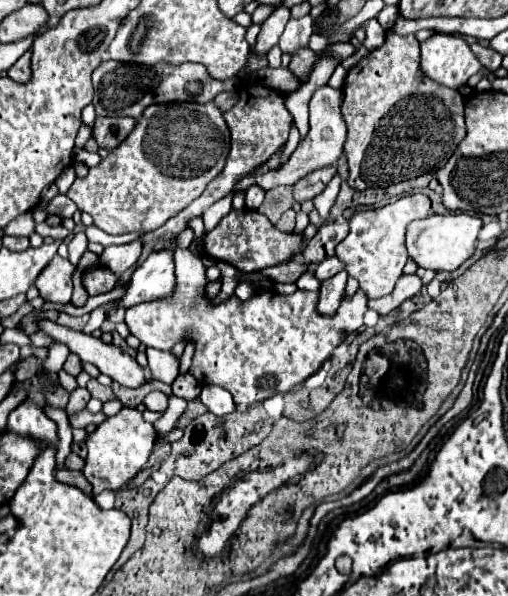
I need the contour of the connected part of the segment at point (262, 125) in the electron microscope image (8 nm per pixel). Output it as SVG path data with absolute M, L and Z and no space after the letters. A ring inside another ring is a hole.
M244 83L244 85L238 87L238 93L240 93L240 101L230 111L224 113L224 119L226 119L226 123L230 127L230 133L232 133L230 155L228 155L224 171L214 181L210 181L210 185L206 187L206 191L202 193L202 197L198 197L196 201L192 201L192 205L188 205L182 213L178 213L176 217L172 217L162 229L154 231L156 237L160 237L164 233L170 233L174 237L180 235L188 227L190 219L200 217L204 213L204 209L208 209L210 205L214 205L216 201L220 201L224 195L228 195L234 189L234 183L240 177L248 175L256 165L260 165L266 159L270 159L270 155L280 145L286 143L288 133L290 133L292 115L284 107L284 93L268 89L268 87L260 85L260 83Z

